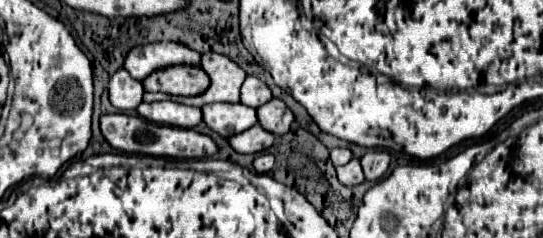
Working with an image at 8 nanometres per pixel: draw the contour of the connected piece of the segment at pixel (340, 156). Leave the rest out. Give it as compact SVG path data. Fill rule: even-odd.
M333 148L333 150L331 150L331 162L333 162L335 166L347 164L351 158L353 158L353 154L351 154L349 148Z

